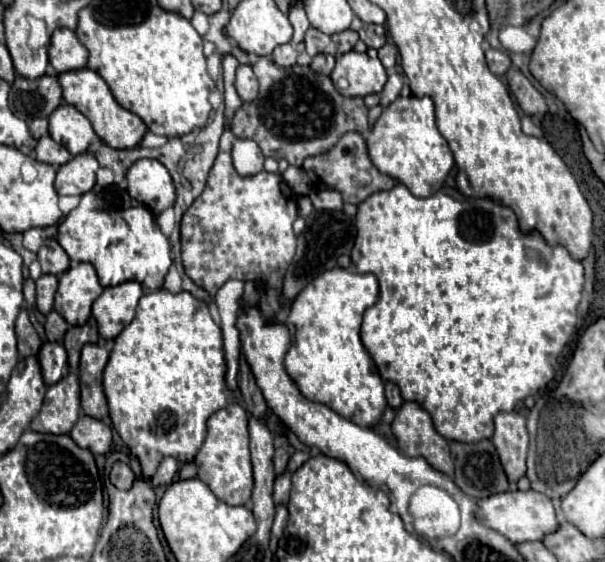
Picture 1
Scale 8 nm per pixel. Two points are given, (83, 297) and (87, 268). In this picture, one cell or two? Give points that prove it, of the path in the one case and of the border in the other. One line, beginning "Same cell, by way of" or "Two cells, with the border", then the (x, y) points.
Same cell, by way of (76, 292)

